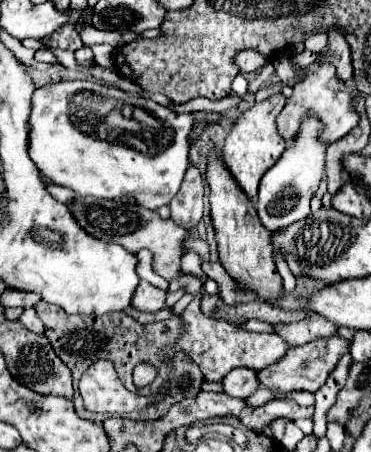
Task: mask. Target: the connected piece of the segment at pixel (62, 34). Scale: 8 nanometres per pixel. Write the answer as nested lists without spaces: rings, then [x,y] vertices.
[[[68,23],[64,29],[60,27],[54,35],[50,35],[50,39],[44,39],[44,45],[48,47],[58,47],[58,49],[70,49],[76,51],[80,49],[84,43],[76,31],[76,27],[72,23]]]

